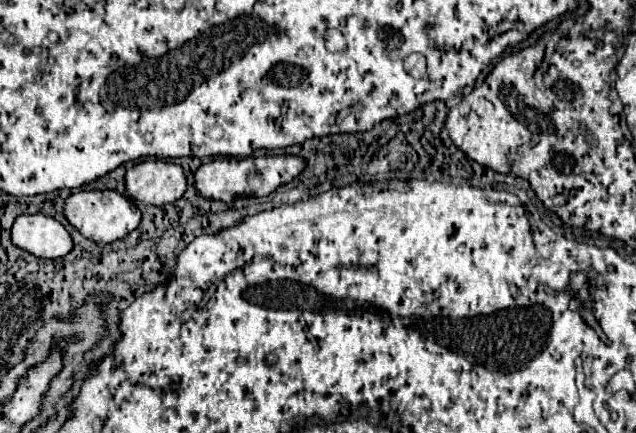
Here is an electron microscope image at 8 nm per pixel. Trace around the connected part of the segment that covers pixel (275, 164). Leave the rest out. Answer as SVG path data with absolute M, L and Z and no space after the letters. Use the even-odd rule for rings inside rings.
M267 155L267 157L255 157L255 159L225 157L225 159L215 159L201 165L195 173L195 187L203 197L217 199L217 201L231 201L243 193L255 193L257 197L265 197L273 193L279 185L285 185L291 179L295 179L305 167L307 167L307 161L305 157L299 157L299 155Z

